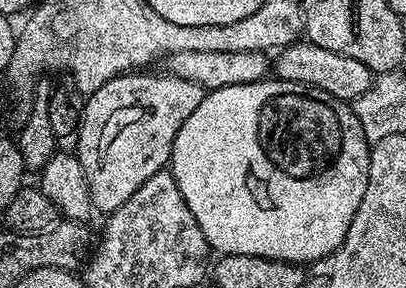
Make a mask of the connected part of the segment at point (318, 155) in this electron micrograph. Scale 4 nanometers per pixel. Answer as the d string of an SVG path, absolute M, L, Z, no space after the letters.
M264 78L252 84L210 89L204 95L201 106L197 106L197 110L185 118L185 126L177 130L169 171L177 182L181 198L185 198L189 210L193 210L193 218L197 218L197 226L201 226L201 234L205 234L208 245L214 251L216 248L216 253L229 256L249 254L270 260L284 260L286 264L310 266L314 260L326 261L334 256L341 242L345 242L345 234L349 234L349 222L353 222L353 214L357 214L357 206L361 206L361 197L365 195L365 186L369 182L370 157L371 144L365 138L365 130L361 130L361 122L357 122L357 114L348 101L333 98L333 94L325 94L325 90L311 88L308 84Z

